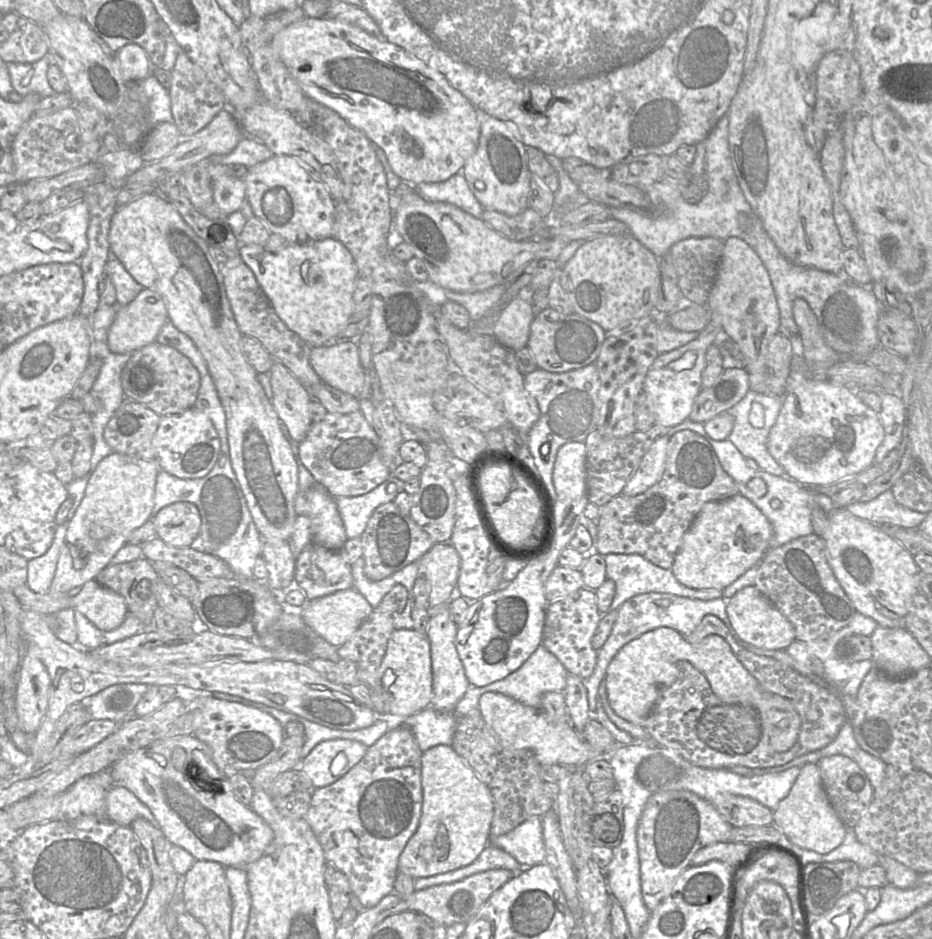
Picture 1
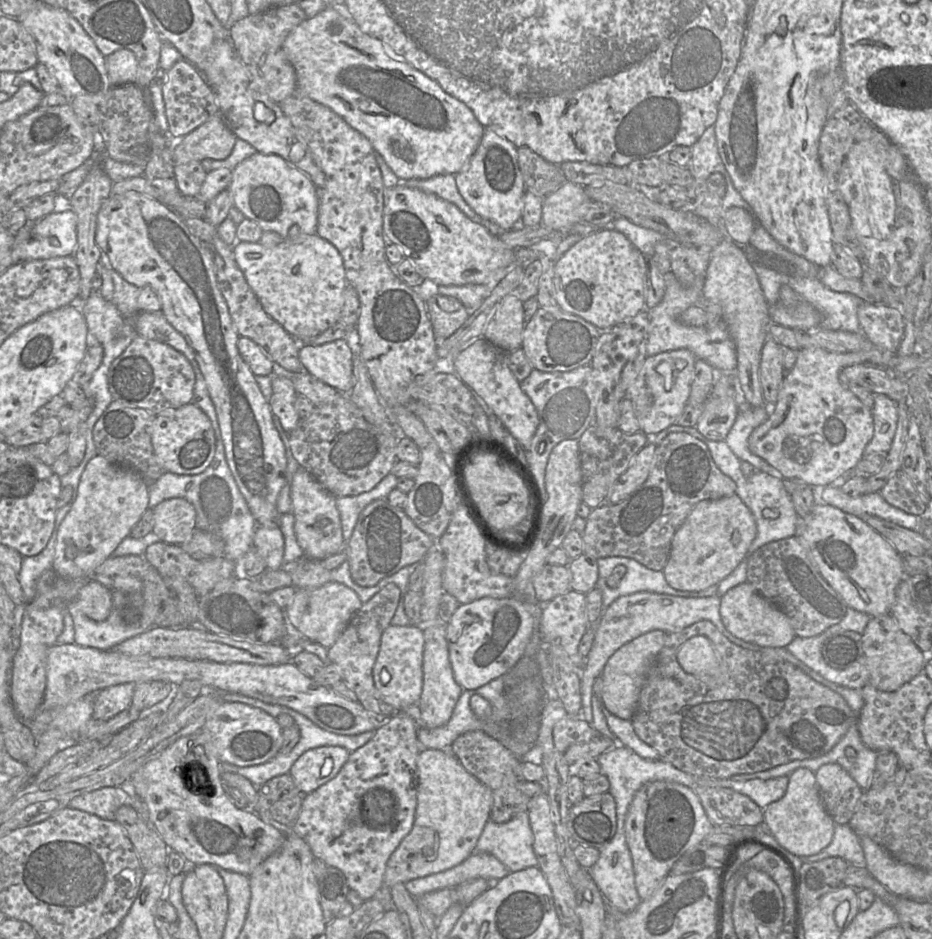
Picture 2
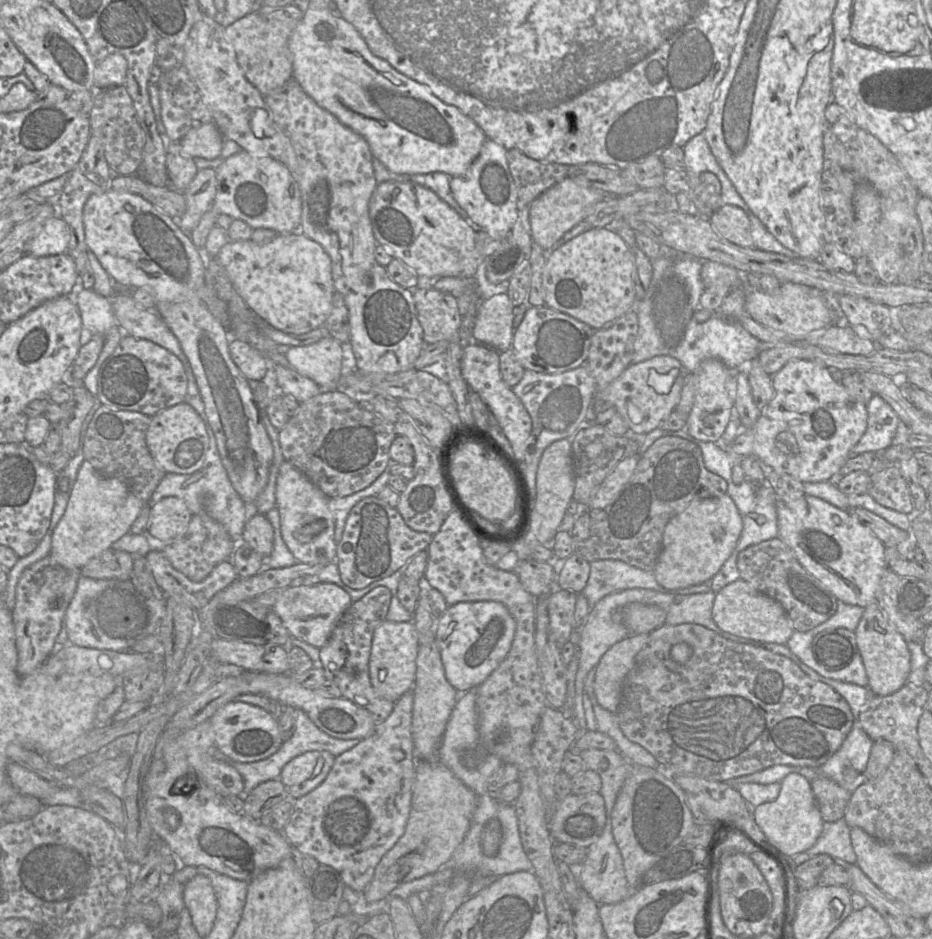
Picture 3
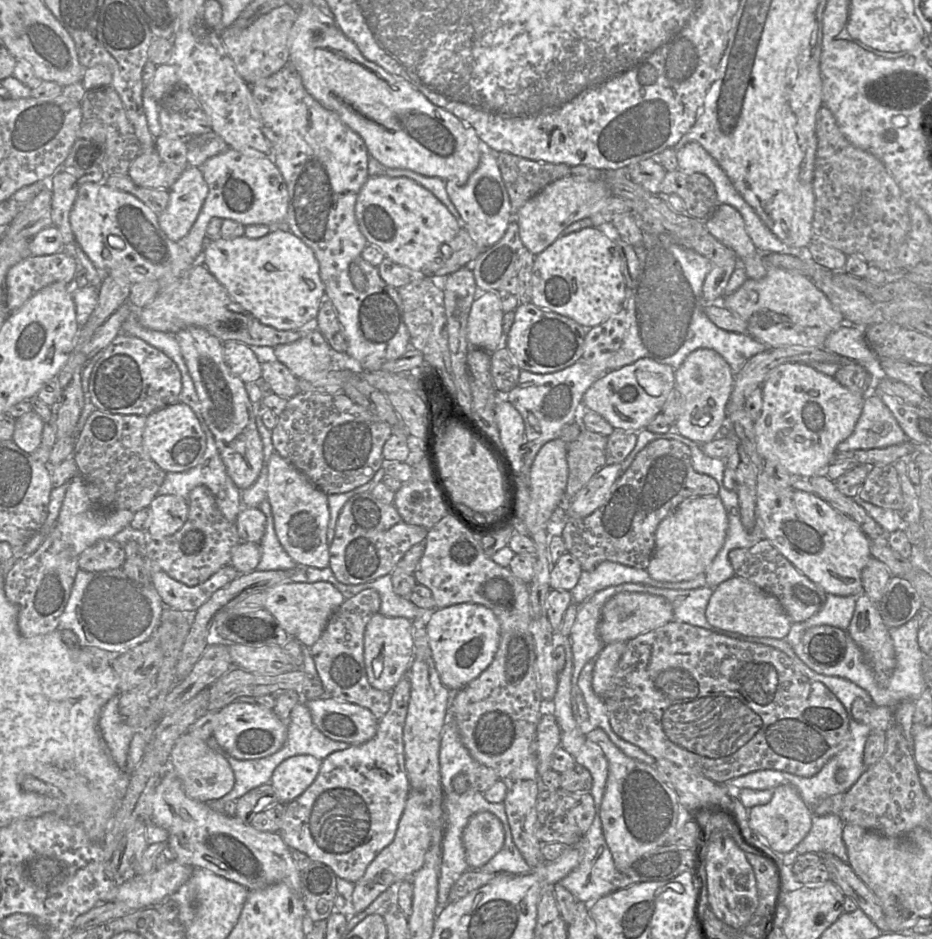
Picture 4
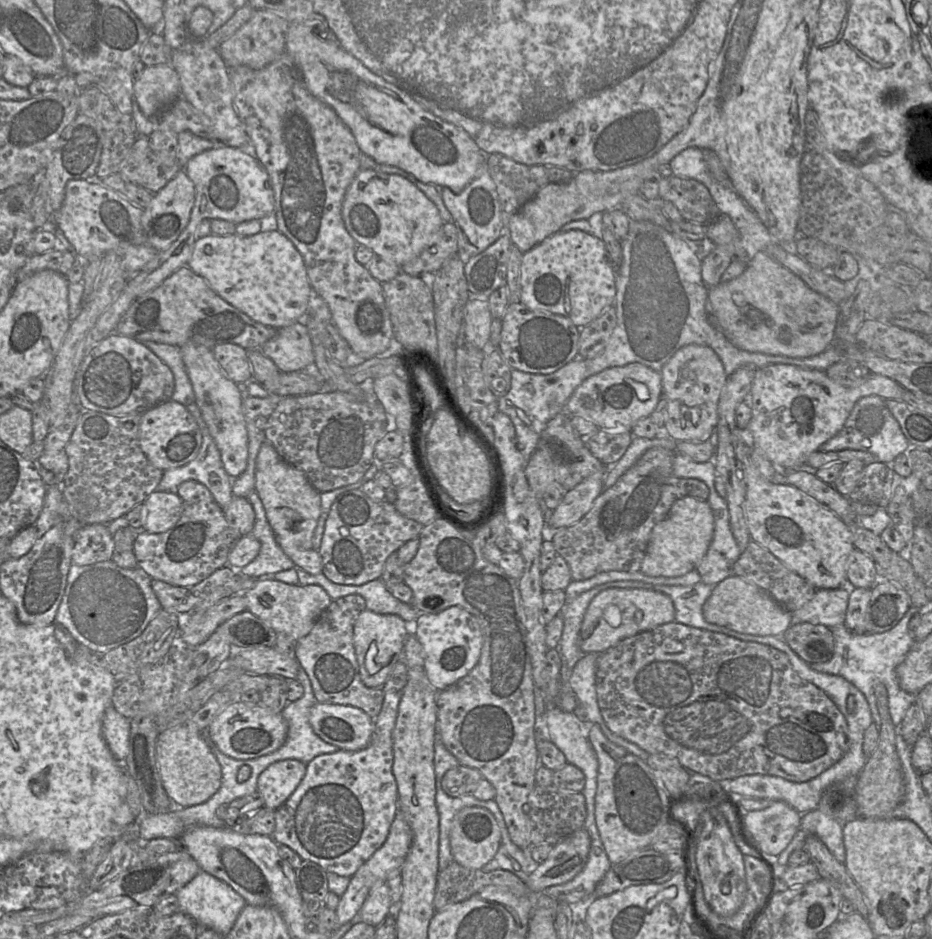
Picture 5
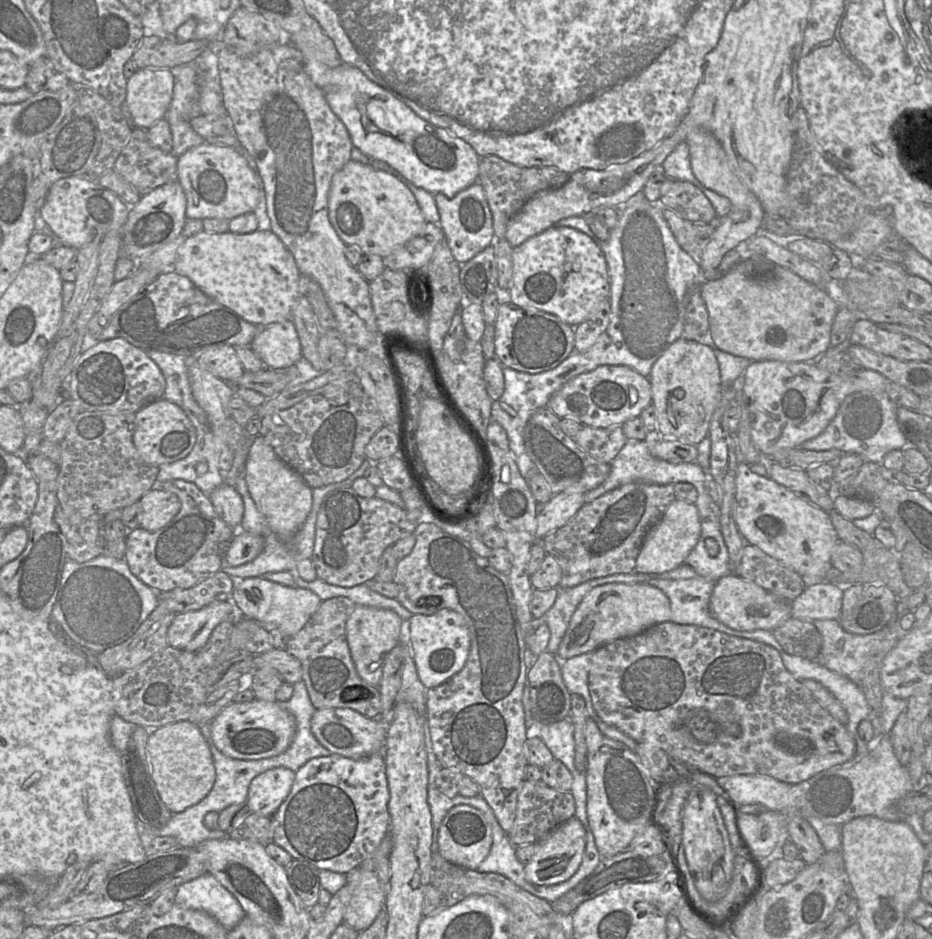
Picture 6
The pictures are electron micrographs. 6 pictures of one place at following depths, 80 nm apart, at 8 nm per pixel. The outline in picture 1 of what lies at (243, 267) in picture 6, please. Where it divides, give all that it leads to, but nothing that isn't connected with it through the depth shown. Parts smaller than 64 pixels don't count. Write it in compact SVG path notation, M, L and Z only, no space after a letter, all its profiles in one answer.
M333 237L325 238L318 241L312 241L306 244L288 244L286 247L278 252L270 252L265 249L265 246L255 244L241 244L240 256L245 264L254 273L259 285L263 289L264 293L270 300L275 312L279 318L287 325L287 327L298 334L304 341L309 343L312 347L332 345L338 342L344 341L333 341L347 325L349 319L353 315L353 293L355 290L356 281L359 278L359 271L356 262L351 252L337 239Z

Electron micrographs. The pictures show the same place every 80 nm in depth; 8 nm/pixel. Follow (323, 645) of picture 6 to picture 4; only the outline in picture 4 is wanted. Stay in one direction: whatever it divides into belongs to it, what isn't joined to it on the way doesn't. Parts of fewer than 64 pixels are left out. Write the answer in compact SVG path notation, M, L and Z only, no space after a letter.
M374 589L364 590L345 601L331 615L320 638L310 648L318 676L327 696L341 702L367 708L377 721L390 708L389 691L373 688L367 678L364 663L364 632L371 617L379 613L381 599Z

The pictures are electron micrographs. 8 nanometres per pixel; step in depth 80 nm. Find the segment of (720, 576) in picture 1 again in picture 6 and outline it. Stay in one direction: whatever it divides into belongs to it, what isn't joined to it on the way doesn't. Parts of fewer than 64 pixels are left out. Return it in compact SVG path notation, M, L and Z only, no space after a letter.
M676 501L668 506L661 519L645 535L635 570L642 574L661 574L685 563L701 534L701 518L695 504Z

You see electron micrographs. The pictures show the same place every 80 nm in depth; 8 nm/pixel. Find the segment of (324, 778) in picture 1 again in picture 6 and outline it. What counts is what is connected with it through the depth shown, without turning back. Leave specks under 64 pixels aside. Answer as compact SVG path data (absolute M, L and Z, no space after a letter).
M285 767L272 768L255 777L246 801L251 813L272 817L289 795L294 779L295 772Z

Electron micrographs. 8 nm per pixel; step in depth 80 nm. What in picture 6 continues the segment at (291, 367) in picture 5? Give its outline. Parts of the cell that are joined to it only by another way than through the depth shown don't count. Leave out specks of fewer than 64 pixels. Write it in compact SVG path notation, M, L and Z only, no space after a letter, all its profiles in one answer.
M291 320L261 327L249 346L271 369L285 369L301 357L301 344Z

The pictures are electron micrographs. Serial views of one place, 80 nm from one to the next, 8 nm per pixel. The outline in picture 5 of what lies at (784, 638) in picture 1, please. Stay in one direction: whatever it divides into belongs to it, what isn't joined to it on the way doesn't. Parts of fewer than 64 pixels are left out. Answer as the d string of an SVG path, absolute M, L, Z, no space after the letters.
M734 574L713 587L711 595L703 605L704 619L740 633L767 636L781 635L791 625L791 612L757 585L748 583Z

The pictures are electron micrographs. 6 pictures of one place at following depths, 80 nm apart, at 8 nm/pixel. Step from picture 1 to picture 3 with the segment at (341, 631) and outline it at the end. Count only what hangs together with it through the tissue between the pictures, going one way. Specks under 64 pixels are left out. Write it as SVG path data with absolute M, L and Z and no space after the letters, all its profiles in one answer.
M334 583L291 585L281 590L272 609L280 617L291 638L301 639L321 648L329 640L335 626L352 604L349 594Z

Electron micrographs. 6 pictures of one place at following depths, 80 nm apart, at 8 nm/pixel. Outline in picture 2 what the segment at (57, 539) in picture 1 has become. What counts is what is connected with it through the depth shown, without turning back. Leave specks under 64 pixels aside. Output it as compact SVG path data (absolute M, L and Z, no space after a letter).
M59 526L54 527L46 547L39 554L23 557L17 576L27 602L32 600L35 595L36 582L40 575L53 568L58 529Z

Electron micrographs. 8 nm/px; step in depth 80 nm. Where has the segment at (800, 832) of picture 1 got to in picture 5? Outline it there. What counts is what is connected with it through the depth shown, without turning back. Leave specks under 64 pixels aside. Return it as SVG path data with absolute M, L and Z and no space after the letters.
M772 801L765 809L742 813L744 833L762 856L777 856L784 851L801 824L801 814L782 801Z

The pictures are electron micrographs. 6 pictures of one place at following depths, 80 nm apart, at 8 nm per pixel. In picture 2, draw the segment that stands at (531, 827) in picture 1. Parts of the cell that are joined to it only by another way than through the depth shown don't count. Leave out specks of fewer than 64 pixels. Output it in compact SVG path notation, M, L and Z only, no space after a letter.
M521 812L501 824L489 819L474 852L491 854L510 872L517 872L538 865L533 842L528 813Z

